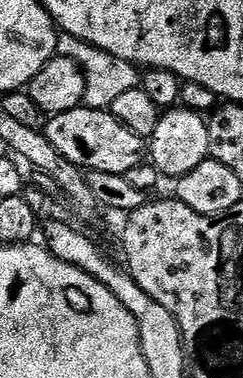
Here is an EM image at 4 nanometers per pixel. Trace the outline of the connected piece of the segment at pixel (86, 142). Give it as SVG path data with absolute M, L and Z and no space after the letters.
M86 105L68 110L67 113L50 116L43 130L55 149L84 171L125 175L144 162L148 152L146 140L127 129L110 110L93 109Z

